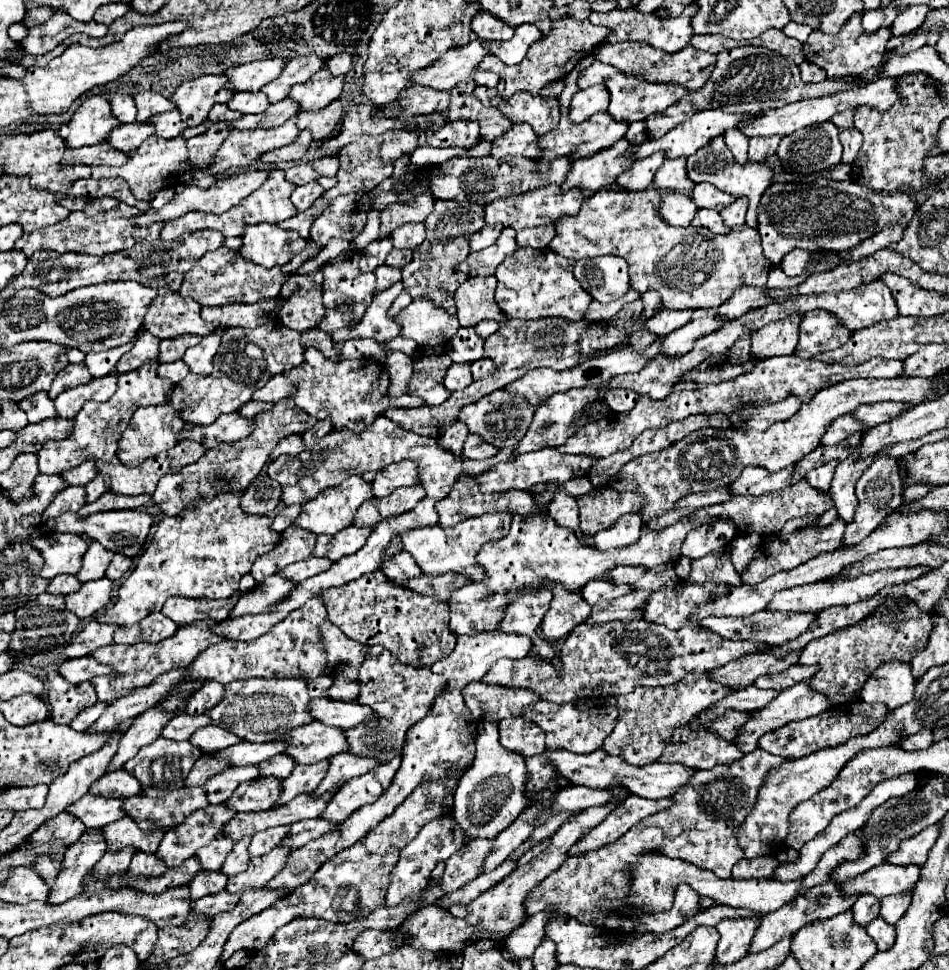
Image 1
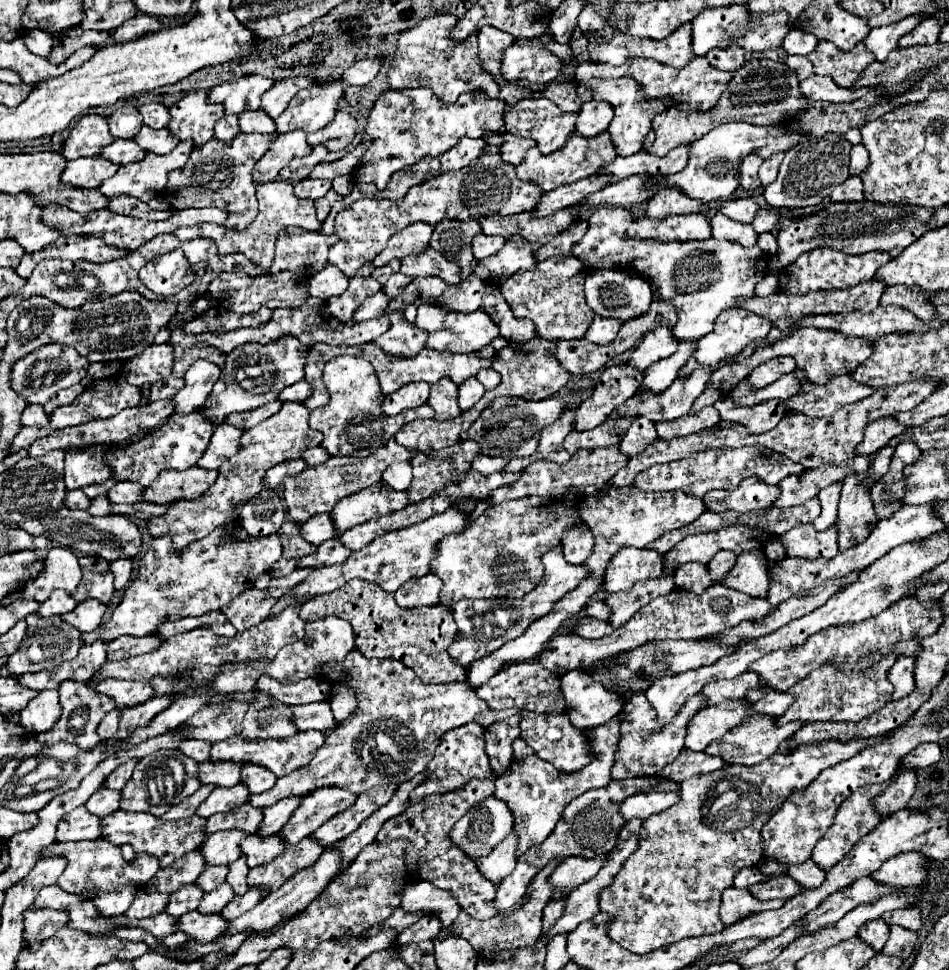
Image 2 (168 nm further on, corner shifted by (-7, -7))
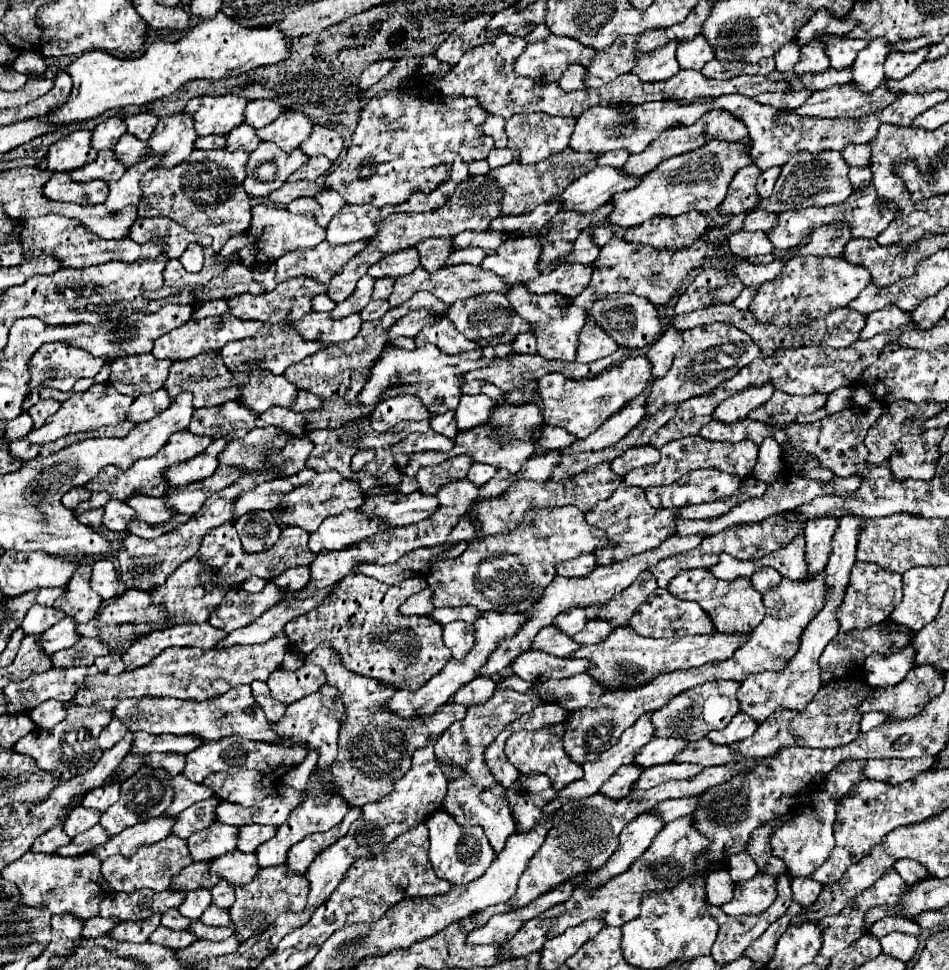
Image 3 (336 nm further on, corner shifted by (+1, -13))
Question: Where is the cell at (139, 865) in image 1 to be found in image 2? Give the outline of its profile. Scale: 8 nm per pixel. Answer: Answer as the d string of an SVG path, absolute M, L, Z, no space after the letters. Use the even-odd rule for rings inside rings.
M139 888L133 904L129 906L129 910L125 912L125 916L131 918L145 918L145 916L153 916L157 912L165 910L165 904L169 902L169 894L167 892L159 892L159 890L149 890L149 888Z

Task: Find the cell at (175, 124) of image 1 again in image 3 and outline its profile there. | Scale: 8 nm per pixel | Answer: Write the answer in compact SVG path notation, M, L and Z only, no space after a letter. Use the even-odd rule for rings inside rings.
M123 134L119 138L119 142L115 144L113 152L115 152L115 158L129 168L129 166L133 166L133 164L143 160L145 144L139 138L133 138L131 134Z

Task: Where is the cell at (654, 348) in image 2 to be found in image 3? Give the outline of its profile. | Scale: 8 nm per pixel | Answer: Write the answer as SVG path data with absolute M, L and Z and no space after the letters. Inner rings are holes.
M645 356L625 358L611 370L605 370L601 376L587 378L587 380L569 380L563 374L547 374L539 380L537 392L543 402L543 418L545 424L559 426L573 434L579 440L585 440L589 434L593 434L607 418L623 410L633 398L643 394L647 382L649 382L649 362L645 362Z

